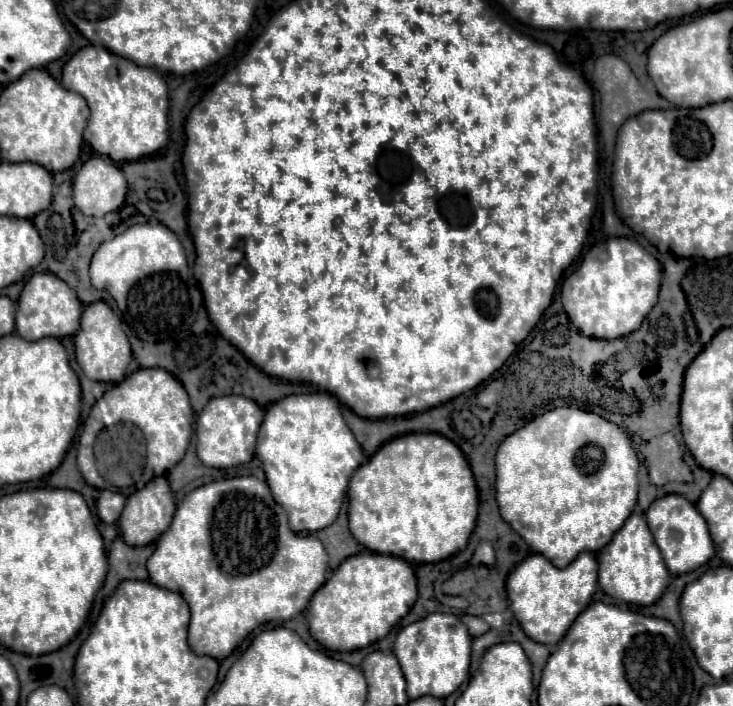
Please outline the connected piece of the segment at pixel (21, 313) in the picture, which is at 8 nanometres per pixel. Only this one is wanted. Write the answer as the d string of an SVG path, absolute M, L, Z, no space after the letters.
M42 272L42 274L34 274L20 298L18 298L18 312L16 312L16 334L20 334L24 340L40 340L46 336L52 338L64 338L64 336L72 336L76 334L78 326L80 326L80 314L82 314L84 304L78 300L76 292L72 292L72 288L60 280L58 276L50 274L50 272Z

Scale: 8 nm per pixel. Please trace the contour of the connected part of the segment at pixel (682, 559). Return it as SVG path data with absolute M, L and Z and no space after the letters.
M668 494L652 502L646 510L648 528L654 534L654 540L664 556L664 562L672 574L684 574L700 568L714 556L714 542L708 534L708 526L696 506L680 494Z

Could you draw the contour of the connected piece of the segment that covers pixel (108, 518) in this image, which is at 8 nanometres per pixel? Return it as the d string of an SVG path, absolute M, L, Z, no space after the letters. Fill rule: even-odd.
M102 490L96 502L96 512L100 520L106 524L114 524L124 508L124 502L126 498L122 494L116 494L114 490Z

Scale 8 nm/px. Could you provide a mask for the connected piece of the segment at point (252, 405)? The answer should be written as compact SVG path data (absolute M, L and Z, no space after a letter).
M218 396L204 406L202 414L196 420L196 454L210 468L230 468L254 458L256 432L260 428L264 410L254 400L244 396Z

